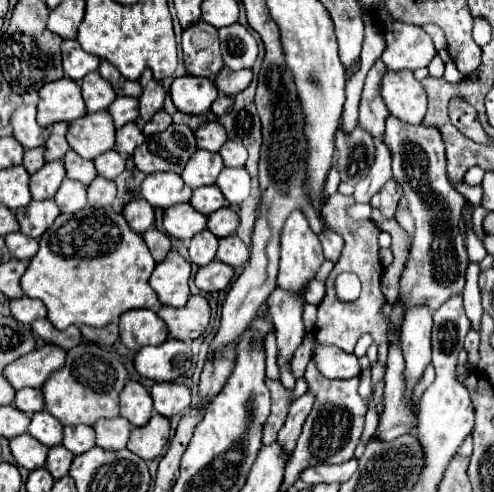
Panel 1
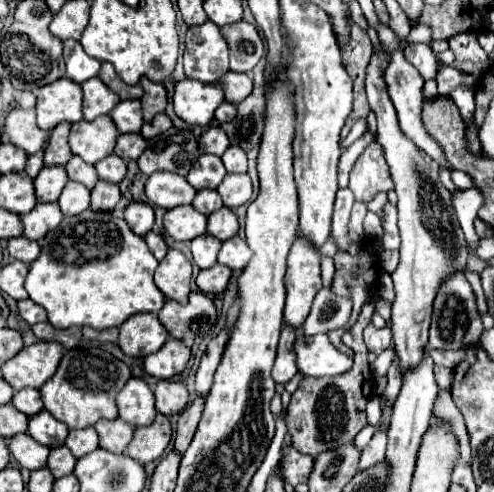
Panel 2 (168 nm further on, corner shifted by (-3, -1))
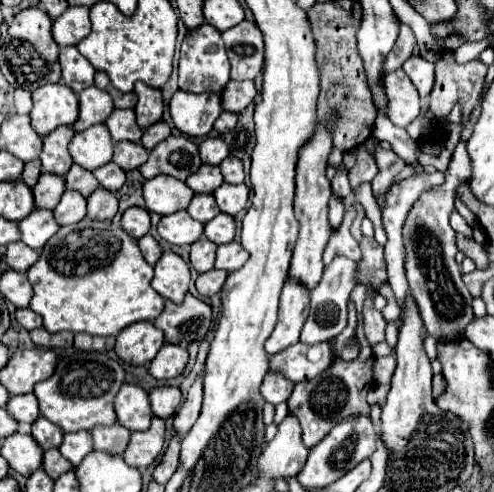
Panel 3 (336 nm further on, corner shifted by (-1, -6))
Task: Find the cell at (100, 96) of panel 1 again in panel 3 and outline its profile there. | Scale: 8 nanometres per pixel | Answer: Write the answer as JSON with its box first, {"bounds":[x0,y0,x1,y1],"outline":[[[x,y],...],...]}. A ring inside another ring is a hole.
{"bounds":[74,87,112,131],"outline":[[[88,87],[80,93],[80,117],[74,123],[76,131],[84,131],[96,123],[104,123],[112,113],[112,97],[98,87]]]}

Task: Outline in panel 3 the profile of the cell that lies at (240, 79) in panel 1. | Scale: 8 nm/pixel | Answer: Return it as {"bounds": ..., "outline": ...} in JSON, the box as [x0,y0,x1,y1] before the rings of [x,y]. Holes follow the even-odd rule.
{"bounds":[222,81,256,113],"outline":[[[228,81],[222,91],[222,107],[232,113],[240,113],[254,99],[256,99],[256,87],[252,81],[242,81],[242,83]]]}

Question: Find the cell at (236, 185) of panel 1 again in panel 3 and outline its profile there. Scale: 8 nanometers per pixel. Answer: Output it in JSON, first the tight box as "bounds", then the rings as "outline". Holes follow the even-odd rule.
{"bounds":[214,183,250,215],"outline":[[[222,183],[216,191],[214,191],[214,197],[216,197],[216,203],[220,207],[222,213],[228,213],[228,215],[236,215],[240,213],[242,209],[246,209],[248,205],[248,195],[250,195],[250,189],[246,183],[238,183],[238,185],[230,185],[230,183]]]}

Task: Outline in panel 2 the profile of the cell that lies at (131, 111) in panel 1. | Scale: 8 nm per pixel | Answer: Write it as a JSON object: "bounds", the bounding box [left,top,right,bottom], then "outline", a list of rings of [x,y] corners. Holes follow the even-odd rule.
{"bounds":[110,100,144,134],"outline":[[[140,100],[118,102],[118,106],[110,112],[110,118],[114,120],[116,130],[120,134],[124,134],[124,132],[138,132],[138,128],[144,124],[142,110],[140,110]]]}

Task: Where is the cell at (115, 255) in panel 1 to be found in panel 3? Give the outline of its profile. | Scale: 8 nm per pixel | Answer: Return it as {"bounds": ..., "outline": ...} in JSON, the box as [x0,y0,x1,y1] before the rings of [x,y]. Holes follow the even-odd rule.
{"bounds":[26,217,164,337],"outline":[[[84,217],[80,223],[60,227],[58,233],[48,239],[38,263],[32,265],[26,275],[34,287],[30,309],[44,319],[44,329],[50,333],[72,331],[104,337],[118,335],[130,323],[154,321],[164,309],[164,299],[150,287],[154,275],[152,265],[144,263],[138,243],[112,221],[90,221]]]}

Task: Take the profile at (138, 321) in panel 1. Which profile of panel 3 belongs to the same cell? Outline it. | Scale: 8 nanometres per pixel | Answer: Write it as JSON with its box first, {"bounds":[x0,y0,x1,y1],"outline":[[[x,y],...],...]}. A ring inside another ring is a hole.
{"bounds":[114,321,164,365],"outline":[[[140,321],[120,331],[114,351],[122,361],[130,365],[146,365],[156,357],[162,345],[164,333],[156,329],[150,321]]]}

